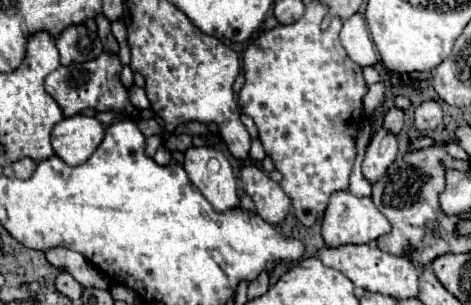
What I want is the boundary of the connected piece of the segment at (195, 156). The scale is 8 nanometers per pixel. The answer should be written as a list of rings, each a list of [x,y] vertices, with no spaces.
[[[190,147],[184,153],[184,169],[216,211],[228,211],[228,207],[240,205],[236,195],[238,179],[220,151],[212,147]]]

